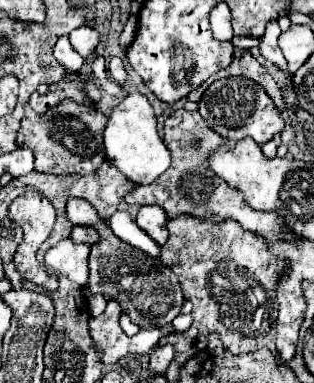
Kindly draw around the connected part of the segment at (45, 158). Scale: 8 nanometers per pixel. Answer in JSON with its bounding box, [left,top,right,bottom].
[18,99,106,175]

